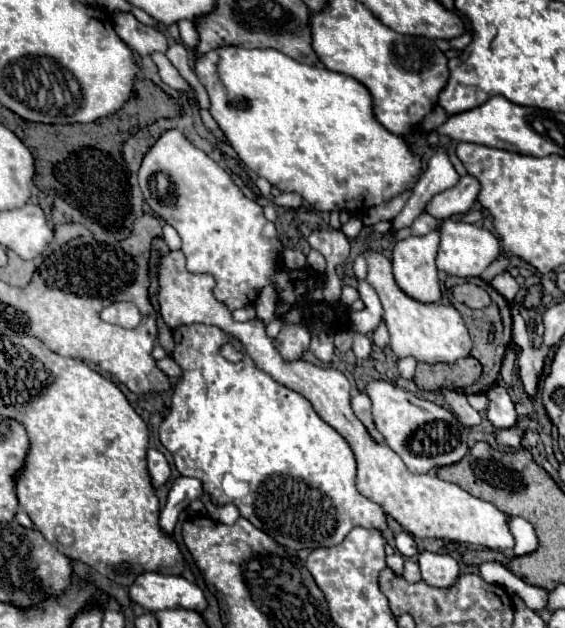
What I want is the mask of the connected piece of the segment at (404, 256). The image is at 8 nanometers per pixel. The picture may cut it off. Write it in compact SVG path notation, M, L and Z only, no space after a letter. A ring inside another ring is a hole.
M441 227L433 229L429 235L423 237L407 237L395 243L393 247L393 275L397 285L409 295L415 297L417 301L423 303L437 303L441 299L441 289L439 289L439 279L437 279L437 267L435 267L435 255L439 247L439 233Z

